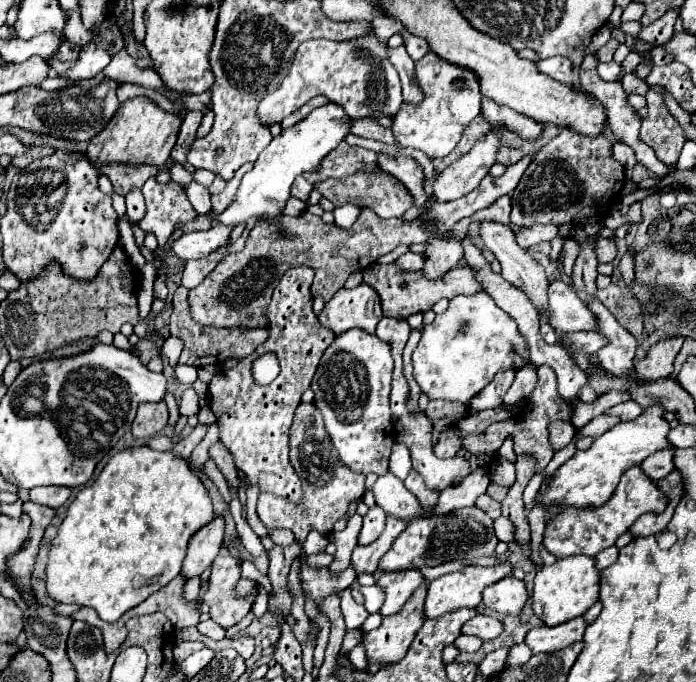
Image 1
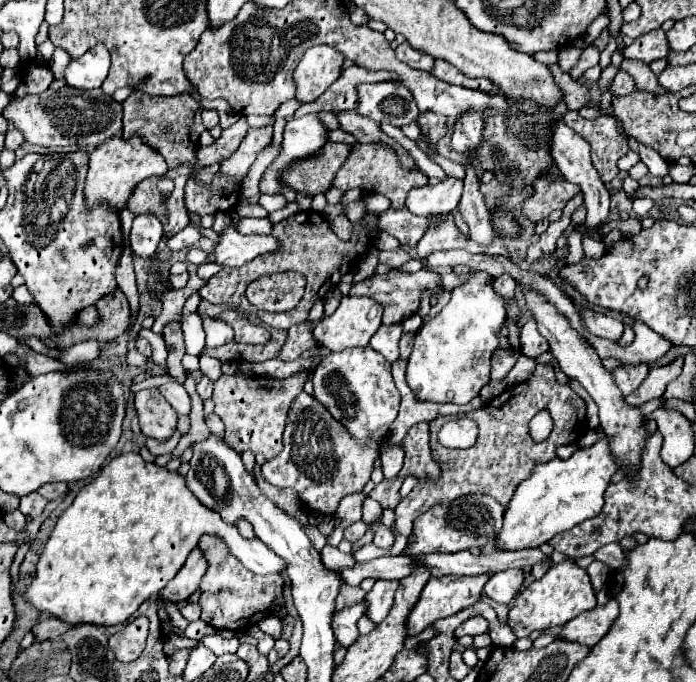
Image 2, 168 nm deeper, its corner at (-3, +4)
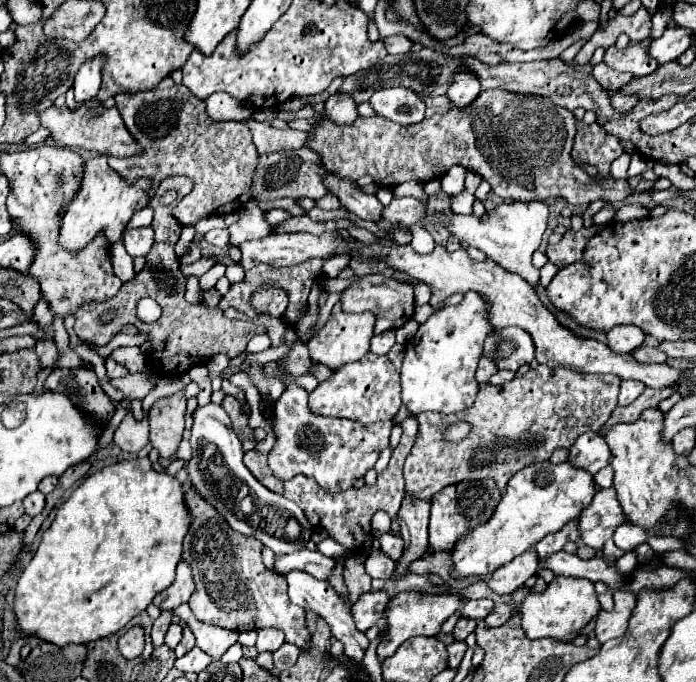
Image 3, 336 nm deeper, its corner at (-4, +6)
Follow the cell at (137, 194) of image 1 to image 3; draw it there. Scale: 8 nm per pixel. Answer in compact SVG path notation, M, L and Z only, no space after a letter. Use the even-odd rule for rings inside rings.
M138 227L138 229L132 229L132 231L124 233L126 251L132 257L146 257L148 251L152 249L152 243L154 243L152 227Z

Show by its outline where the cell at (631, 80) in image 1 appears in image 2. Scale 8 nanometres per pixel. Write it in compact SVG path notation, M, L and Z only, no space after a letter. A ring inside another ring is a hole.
M619 71L619 73L613 77L613 81L611 81L611 85L609 85L609 91L615 93L615 95L627 95L627 93L633 93L633 91L635 91L635 83L633 83L633 79L631 79L629 73Z

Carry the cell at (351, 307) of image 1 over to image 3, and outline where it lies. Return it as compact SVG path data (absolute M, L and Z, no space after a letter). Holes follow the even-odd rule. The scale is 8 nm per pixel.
M340 311L330 315L326 325L316 335L312 335L312 339L306 343L310 349L312 361L320 361L330 369L338 369L344 363L358 361L370 351L370 337L374 335L374 323L376 323L376 315L372 315L370 311L364 311L364 313Z

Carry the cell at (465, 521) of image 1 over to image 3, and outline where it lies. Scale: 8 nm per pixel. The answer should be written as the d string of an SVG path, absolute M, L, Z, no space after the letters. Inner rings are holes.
M482 479L482 481L464 481L452 487L446 487L444 491L436 493L430 499L430 549L432 551L452 551L456 547L456 541L460 535L466 535L468 531L476 529L480 523L486 523L492 517L492 511L500 503L500 491L496 489L494 481Z

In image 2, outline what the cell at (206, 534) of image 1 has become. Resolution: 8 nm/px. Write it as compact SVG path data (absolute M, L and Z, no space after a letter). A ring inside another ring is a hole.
M195 547L195 551L189 553L183 569L177 573L177 577L173 577L169 581L169 585L165 585L155 597L159 601L171 601L171 603L179 603L179 601L187 601L199 587L207 561L203 561L203 553L199 547Z

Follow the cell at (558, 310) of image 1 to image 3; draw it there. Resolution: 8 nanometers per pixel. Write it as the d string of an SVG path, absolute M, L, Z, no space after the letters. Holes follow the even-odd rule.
M616 325L606 333L608 347L616 353L630 353L644 343L644 331L634 325Z

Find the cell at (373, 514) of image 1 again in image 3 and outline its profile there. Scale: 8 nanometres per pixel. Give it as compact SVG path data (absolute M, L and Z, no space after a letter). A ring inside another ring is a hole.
M380 535L380 547L382 547L382 553L386 553L388 557L392 557L394 561L402 555L402 551L404 551L404 543L402 543L402 539L400 537L396 537L396 535Z

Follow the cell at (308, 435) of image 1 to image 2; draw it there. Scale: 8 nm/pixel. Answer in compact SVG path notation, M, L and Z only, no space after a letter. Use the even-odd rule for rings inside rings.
M299 393L293 399L291 409L287 413L285 431L283 431L283 451L277 457L267 459L261 469L263 469L263 477L269 483L273 483L277 487L291 487L291 489L295 489L299 493L299 499L311 511L319 511L323 515L333 515L337 505L339 505L339 501L345 495L363 491L365 483L371 477L371 471L375 469L375 459L377 457L379 457L379 443L377 441L369 441L365 445L357 443L339 421L335 421L335 419L331 421L329 411L313 395Z

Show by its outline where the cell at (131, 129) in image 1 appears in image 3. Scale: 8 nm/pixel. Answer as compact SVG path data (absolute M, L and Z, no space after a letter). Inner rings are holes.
M98 155L86 161L82 187L62 219L60 245L68 251L78 251L102 231L110 243L120 241L122 231L130 221L132 213L148 205L150 189L152 189L152 179L138 179L136 183L124 183L124 179L120 179L120 175L116 175L116 171L112 171L112 167L108 165L108 155Z

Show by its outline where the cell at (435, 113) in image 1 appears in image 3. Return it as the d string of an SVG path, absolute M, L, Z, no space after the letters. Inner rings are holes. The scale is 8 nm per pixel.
M394 35L394 37L386 37L384 39L384 45L386 49L392 53L392 55L398 55L398 53L410 53L412 49L412 41L408 37L402 37L402 35Z

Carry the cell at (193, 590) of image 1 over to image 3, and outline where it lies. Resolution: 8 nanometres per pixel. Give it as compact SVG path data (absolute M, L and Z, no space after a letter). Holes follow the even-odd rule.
M162 611L160 616L154 620L153 628L151 631L151 639L154 649L158 648L164 643L164 638L169 625L172 623L173 611Z

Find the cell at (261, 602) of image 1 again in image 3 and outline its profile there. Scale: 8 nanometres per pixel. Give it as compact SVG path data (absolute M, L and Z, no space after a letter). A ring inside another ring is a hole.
M276 627L258 629L256 635L258 635L258 641L256 641L258 651L276 651L284 643L284 633Z

